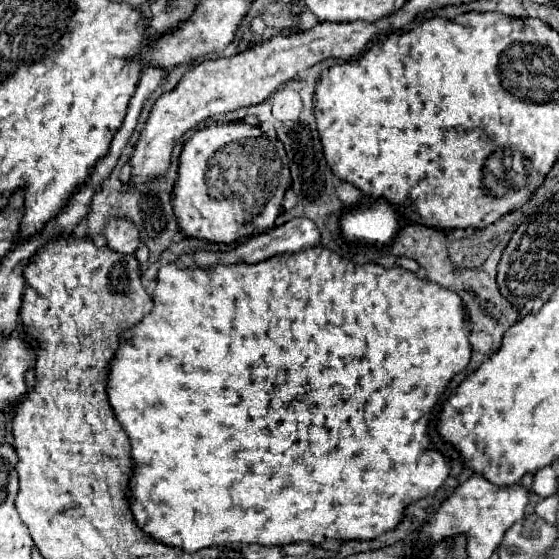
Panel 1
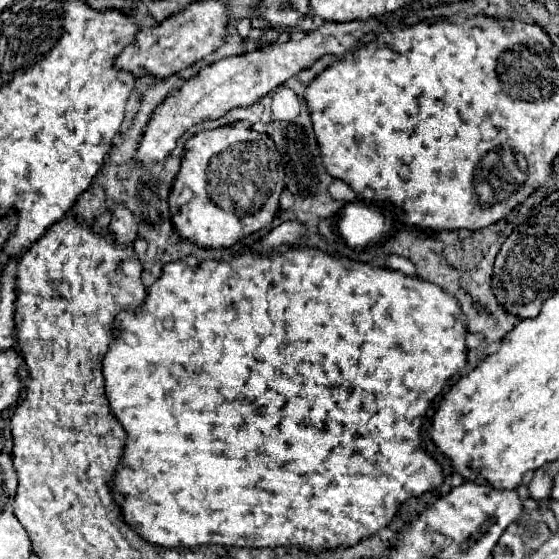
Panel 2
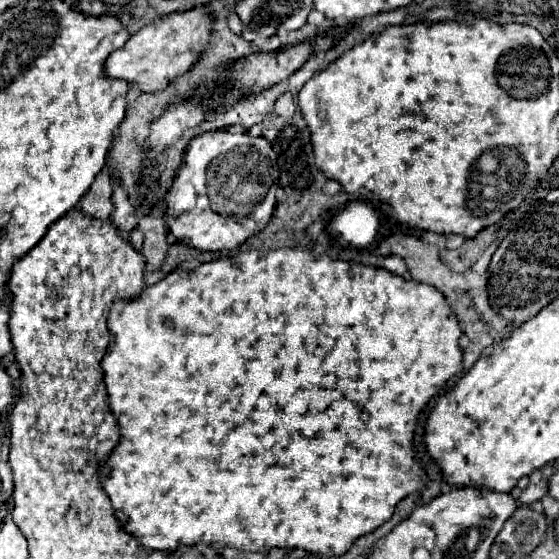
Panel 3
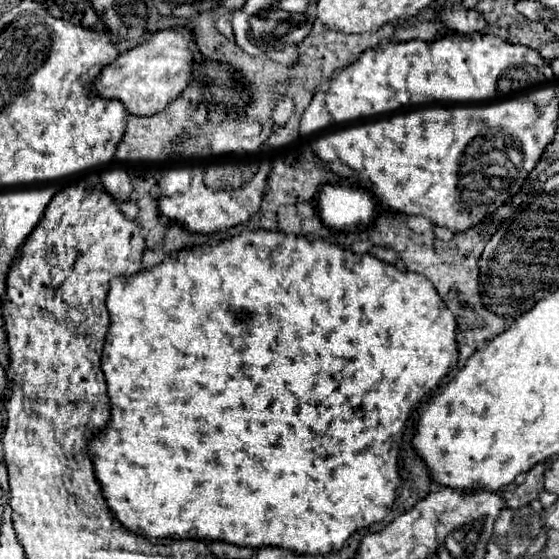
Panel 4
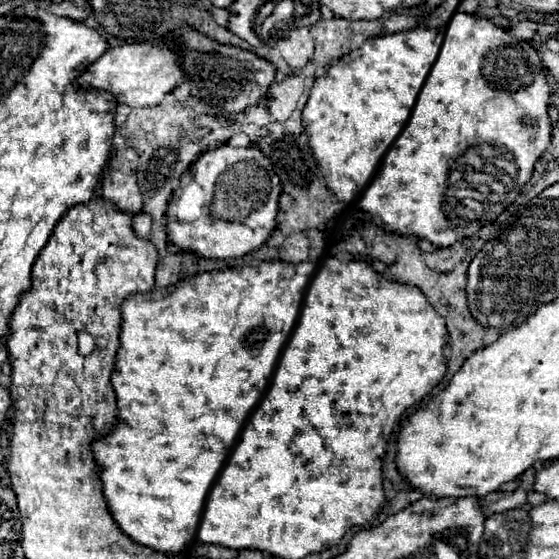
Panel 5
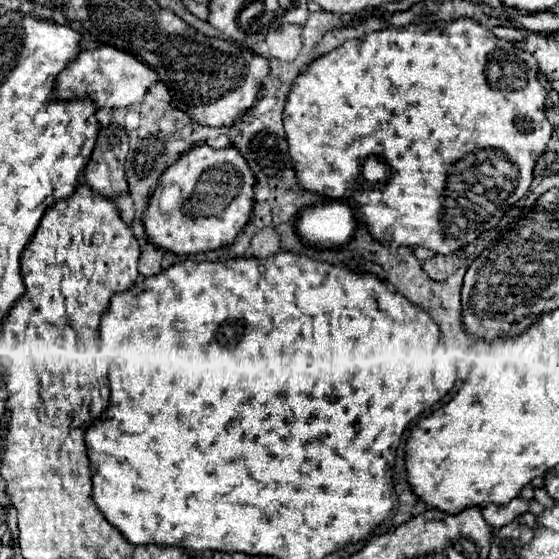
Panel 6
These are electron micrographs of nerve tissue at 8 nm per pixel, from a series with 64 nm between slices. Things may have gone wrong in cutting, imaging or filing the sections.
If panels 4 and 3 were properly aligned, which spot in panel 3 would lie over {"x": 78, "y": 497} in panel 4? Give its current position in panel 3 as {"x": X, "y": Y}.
{"x": 80, "y": 506}

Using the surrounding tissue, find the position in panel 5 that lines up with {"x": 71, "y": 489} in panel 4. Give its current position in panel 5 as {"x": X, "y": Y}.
{"x": 84, "y": 503}

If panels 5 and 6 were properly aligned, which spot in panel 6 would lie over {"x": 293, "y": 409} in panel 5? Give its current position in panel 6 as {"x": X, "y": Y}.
{"x": 311, "y": 414}

